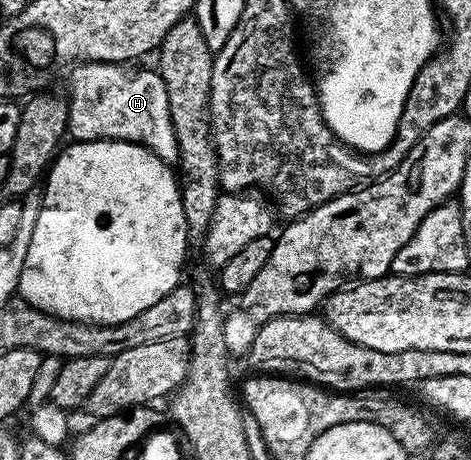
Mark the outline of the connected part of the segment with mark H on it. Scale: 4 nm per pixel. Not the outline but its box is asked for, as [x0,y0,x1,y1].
[68,63,171,151]

